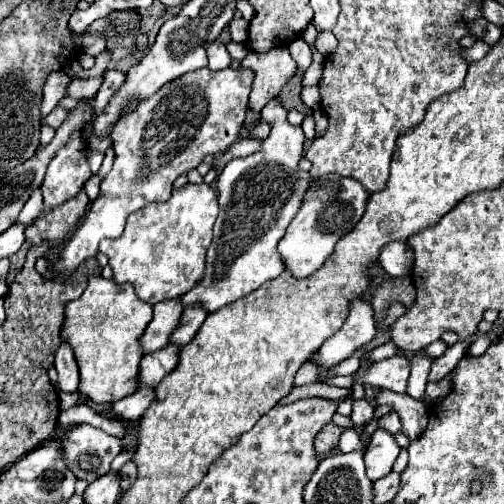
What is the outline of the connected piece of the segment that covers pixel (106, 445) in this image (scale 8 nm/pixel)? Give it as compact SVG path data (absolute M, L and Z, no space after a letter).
M78 424L74 428L70 428L64 436L64 454L66 454L66 462L70 466L70 470L76 474L76 478L86 480L86 482L94 482L98 476L104 476L106 472L110 472L110 464L112 460L122 452L122 440L114 438L110 434L106 434L100 428L94 428L90 424Z

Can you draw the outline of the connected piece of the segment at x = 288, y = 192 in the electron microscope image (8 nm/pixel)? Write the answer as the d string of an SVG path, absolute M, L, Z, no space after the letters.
M278 96L272 98L260 114L262 120L272 124L272 132L258 152L234 158L218 176L220 214L206 256L206 274L190 292L180 296L184 306L202 304L206 310L214 312L248 296L260 288L260 284L284 272L278 242L286 234L294 214L300 210L302 198L314 180L310 178L310 172L298 168L298 162L304 156L304 132L300 126L292 126L286 120L286 110L280 106Z

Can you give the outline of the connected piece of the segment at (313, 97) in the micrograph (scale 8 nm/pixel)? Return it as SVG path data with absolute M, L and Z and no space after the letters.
M312 86L312 88L302 88L300 92L300 98L306 106L310 106L312 110L318 110L320 108L320 94L318 94L318 88Z

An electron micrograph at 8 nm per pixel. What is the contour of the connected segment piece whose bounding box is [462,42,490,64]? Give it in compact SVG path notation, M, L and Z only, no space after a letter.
M474 42L472 48L464 48L464 50L462 50L462 58L470 64L470 62L474 62L474 60L480 60L488 50L490 50L490 48L488 48L484 42Z

